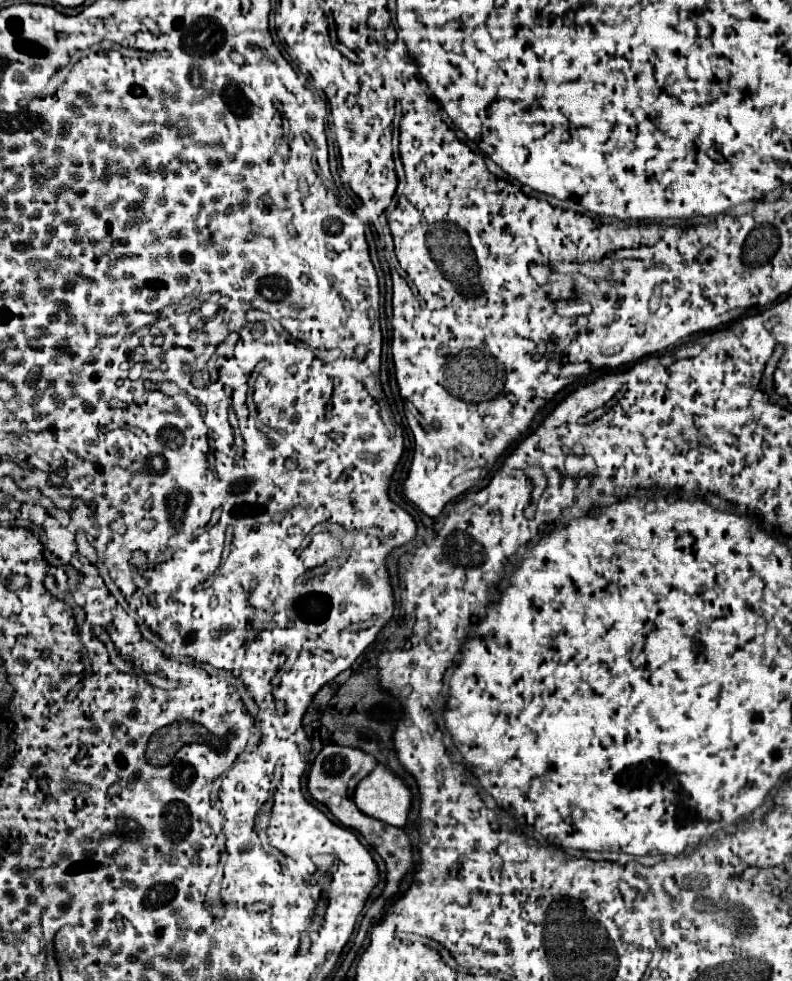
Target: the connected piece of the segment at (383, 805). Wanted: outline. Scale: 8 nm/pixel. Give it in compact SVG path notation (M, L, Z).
M379 764L359 782L353 800L367 816L393 826L405 826L413 806L413 792L391 768Z

